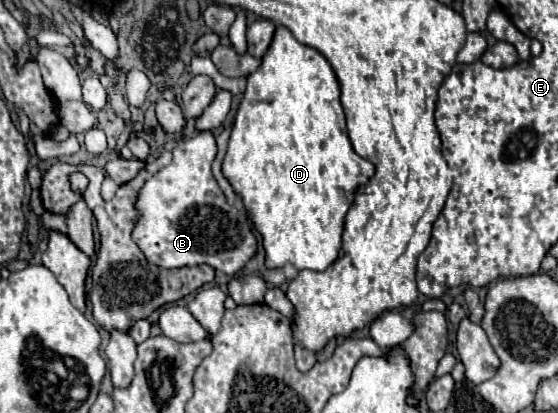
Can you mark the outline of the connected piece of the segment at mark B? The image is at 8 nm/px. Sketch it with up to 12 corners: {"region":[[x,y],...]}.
{"region":[[198,132],[140,190],[134,242],[160,268],[238,274],[246,212]]}

